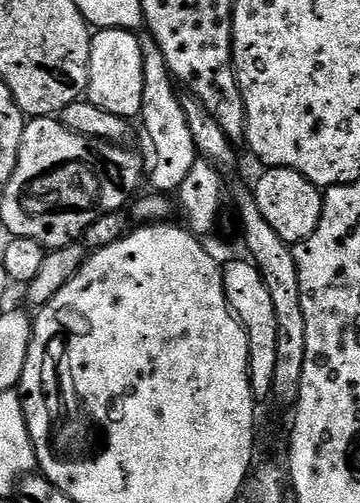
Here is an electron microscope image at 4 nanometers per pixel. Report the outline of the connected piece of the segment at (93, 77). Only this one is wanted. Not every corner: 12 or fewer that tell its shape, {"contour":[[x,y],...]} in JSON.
{"contour":[[139,36],[90,37],[85,98],[127,121],[141,116]]}

